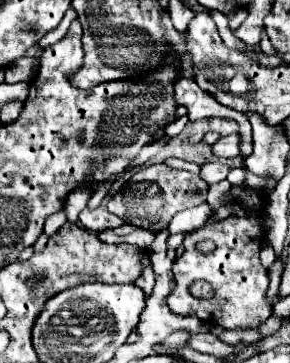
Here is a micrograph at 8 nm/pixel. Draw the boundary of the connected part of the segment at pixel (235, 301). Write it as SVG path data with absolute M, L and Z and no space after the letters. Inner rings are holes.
M232 188L226 204L212 212L206 222L206 228L184 240L184 254L174 262L176 288L168 294L166 302L172 314L178 316L196 316L204 322L216 322L226 330L242 330L260 326L272 312L272 304L266 300L266 292L270 286L268 270L260 264L260 248L262 248L262 210L246 210L242 206L242 190ZM200 240L216 242L216 248L210 254L202 254L196 250ZM194 280L208 280L214 288L214 298L198 300L188 294L188 286Z

